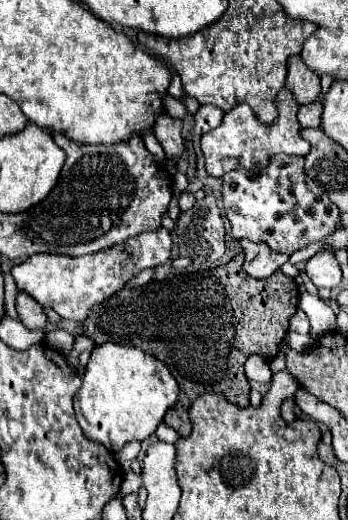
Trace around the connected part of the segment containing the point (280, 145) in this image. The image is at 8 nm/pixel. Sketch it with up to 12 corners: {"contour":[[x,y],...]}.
{"contour":[[277,94],[279,116],[261,124],[247,104],[203,134],[205,168],[221,178],[275,154],[305,156],[299,104]]}

